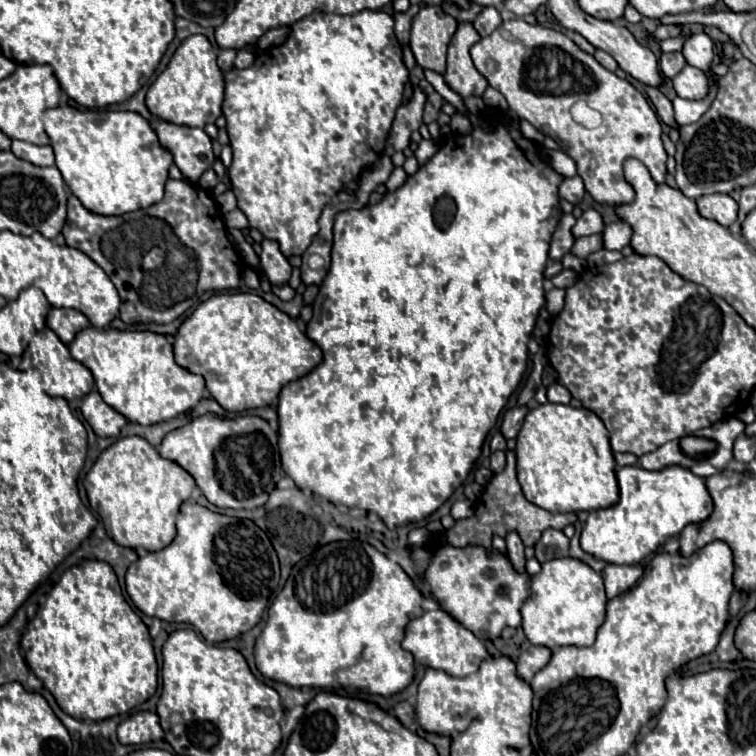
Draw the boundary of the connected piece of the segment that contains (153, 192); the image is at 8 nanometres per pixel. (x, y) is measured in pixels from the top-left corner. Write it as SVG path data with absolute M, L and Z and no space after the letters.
M57 106L45 112L43 124L55 150L55 166L87 210L119 216L157 204L163 198L173 156L157 144L157 134L141 114Z

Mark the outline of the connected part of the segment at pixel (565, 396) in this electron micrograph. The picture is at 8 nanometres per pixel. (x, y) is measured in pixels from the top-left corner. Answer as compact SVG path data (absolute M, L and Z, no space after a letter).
M551 384L547 390L547 398L549 402L557 402L557 404L569 404L571 402L571 392L561 386L561 384Z

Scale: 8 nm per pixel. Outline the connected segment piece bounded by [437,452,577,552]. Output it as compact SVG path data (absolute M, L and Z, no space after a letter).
M507 452L507 466L501 474L495 474L491 478L491 482L487 484L483 496L481 496L481 502L479 506L475 508L475 514L465 518L465 520L457 520L453 528L445 530L439 538L437 538L437 544L449 544L449 546L483 546L487 552L491 552L491 540L493 536L501 536L505 538L509 532L517 532L523 540L525 546L533 546L543 530L547 528L555 528L555 530L563 530L567 524L573 524L577 520L575 514L553 514L553 512L547 512L543 508L537 508L535 504L527 502L521 488L519 488L519 482L517 482L517 472L515 472L515 454L513 452Z

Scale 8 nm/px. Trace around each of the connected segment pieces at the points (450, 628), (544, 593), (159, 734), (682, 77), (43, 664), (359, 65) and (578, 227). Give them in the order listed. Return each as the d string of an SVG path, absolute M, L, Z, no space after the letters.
M441 608L433 612L425 612L423 616L411 620L405 628L405 638L401 644L405 650L409 650L415 656L415 662L429 666L429 668L443 670L459 678L473 674L479 668L479 664L489 656L483 642Z
M557 558L541 566L541 572L531 576L531 596L525 600L523 632L531 644L539 646L591 646L595 642L597 628L605 622L605 586L599 572L577 558Z
M139 710L129 714L117 728L121 744L147 744L163 738L163 728L159 716L149 710Z
M685 66L675 78L673 78L673 88L679 98L687 100L703 100L707 96L709 84L707 76L693 66Z
M83 560L65 570L35 618L29 620L21 638L21 652L35 676L43 680L45 688L55 696L57 704L79 720L105 720L125 714L143 704L157 690L157 662L149 628L125 602L113 568L101 560Z
M365 10L351 16L339 16L329 12L317 12L313 16L307 16L305 20L299 20L291 26L289 38L285 44L263 50L255 56L255 64L249 68L231 68L225 72L225 102L223 102L223 116L227 120L227 130L231 138L231 150L233 150L233 164L229 168L229 180L233 186L233 194L237 196L237 204L243 210L243 214L249 218L249 226L257 228L265 238L277 240L281 246L281 252L289 258L293 254L303 254L305 248L309 248L313 236L319 232L319 216L325 208L325 204L343 188L343 184L353 182L361 170L369 164L373 164L379 154L383 152L387 132L391 128L393 116L397 106L403 100L403 86L409 80L409 70L403 64L401 58L401 44L395 36L395 20L391 14L381 10Z
M585 210L583 216L577 218L577 224L573 226L575 238L589 236L589 234L595 234L601 230L603 230L603 220L601 220L601 214L597 210Z

